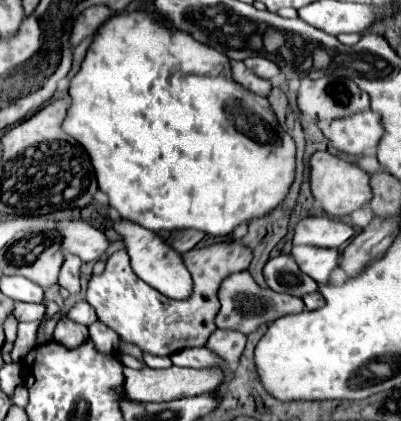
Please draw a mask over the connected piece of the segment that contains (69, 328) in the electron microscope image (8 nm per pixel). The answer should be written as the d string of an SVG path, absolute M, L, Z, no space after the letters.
M66 314L60 316L54 328L54 340L66 348L78 348L88 338L88 328L84 324L72 322Z

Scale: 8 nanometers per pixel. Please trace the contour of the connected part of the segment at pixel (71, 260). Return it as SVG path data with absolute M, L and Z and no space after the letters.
M66 254L62 270L60 270L60 280L58 280L60 286L72 294L80 292L80 264L82 260L78 260L78 256Z

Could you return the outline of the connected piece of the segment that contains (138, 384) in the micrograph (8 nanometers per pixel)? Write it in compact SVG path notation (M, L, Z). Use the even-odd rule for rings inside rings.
M172 366L166 370L126 368L124 376L126 376L124 394L128 400L134 400L134 402L170 402L170 400L178 400L178 398L186 398L186 396L198 396L204 392L212 392L222 382L222 372L218 368L206 368L206 370L180 368L180 366Z

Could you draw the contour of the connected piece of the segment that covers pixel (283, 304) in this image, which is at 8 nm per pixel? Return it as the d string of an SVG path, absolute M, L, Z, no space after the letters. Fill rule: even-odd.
M238 272L228 276L220 286L218 298L220 298L220 312L216 316L216 326L224 330L238 330L242 334L250 334L258 330L262 324L274 322L280 316L298 314L304 308L302 298L278 294L268 286L258 286L256 280L250 276L250 272Z

